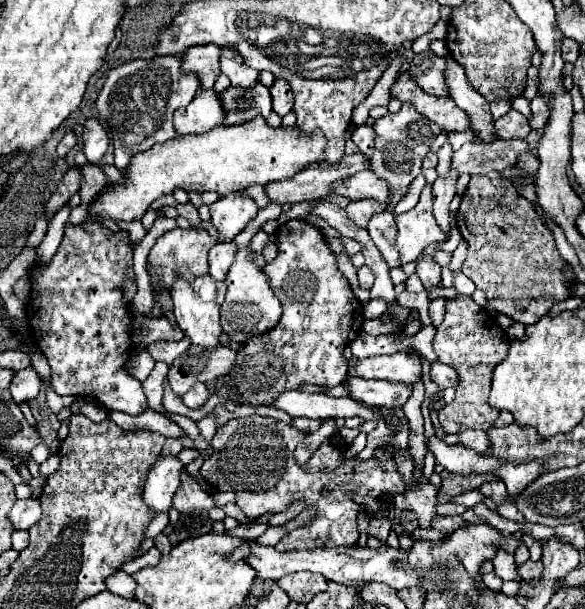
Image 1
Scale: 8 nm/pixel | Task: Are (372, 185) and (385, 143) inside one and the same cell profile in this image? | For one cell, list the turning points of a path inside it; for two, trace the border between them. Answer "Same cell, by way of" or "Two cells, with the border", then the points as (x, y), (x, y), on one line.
Two cells, with the border (371, 169), (372, 172), (376, 173), (376, 176), (382, 177), (384, 180), (388, 181), (389, 187), (391, 188), (391, 202), (388, 206)

